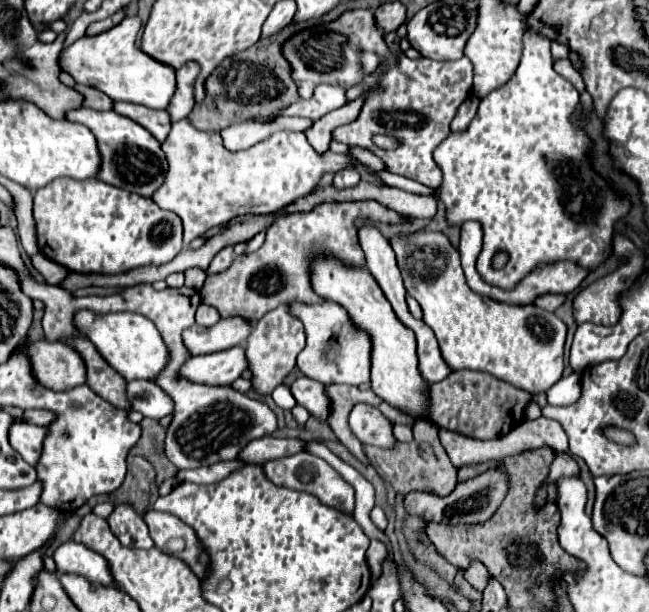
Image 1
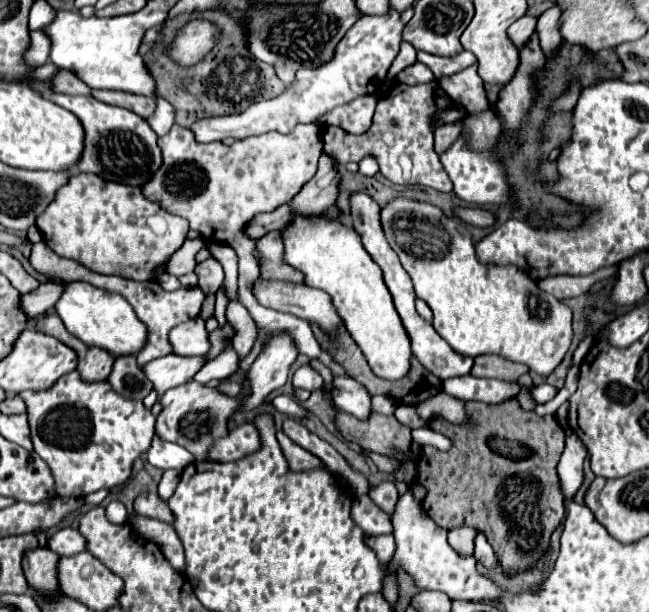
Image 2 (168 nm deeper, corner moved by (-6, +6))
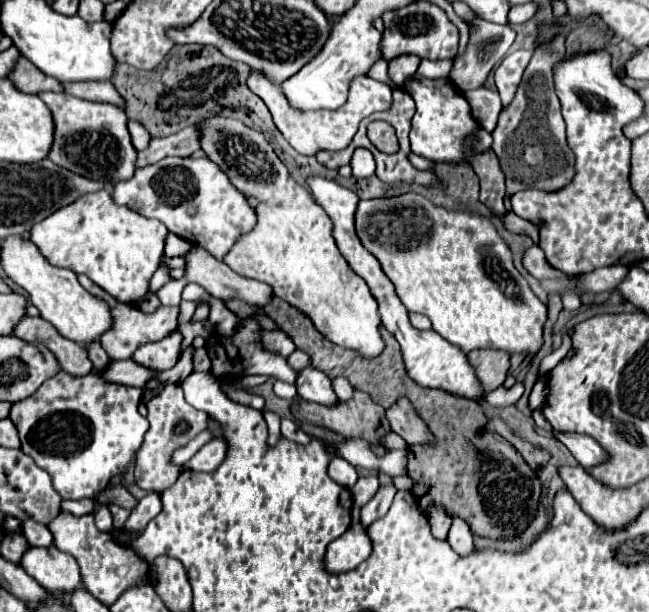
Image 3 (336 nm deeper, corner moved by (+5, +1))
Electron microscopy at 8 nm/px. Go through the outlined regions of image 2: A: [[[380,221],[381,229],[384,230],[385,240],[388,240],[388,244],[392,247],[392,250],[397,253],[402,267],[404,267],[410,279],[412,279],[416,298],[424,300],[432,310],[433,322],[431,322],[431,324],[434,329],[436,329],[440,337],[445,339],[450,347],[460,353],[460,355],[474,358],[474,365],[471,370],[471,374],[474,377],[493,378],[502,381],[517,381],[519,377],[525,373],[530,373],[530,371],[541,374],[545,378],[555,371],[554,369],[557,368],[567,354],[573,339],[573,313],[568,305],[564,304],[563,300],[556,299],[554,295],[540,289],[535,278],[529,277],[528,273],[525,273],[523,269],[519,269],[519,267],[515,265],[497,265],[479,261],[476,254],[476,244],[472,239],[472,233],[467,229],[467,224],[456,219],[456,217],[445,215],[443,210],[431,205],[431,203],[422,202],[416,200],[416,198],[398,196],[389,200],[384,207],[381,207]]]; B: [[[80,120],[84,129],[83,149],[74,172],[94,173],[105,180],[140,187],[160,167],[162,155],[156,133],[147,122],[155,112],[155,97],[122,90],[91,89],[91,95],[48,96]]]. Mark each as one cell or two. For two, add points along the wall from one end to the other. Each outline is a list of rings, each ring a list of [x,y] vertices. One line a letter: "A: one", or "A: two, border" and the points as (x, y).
A: two, border (474, 358), (478, 354), (488, 352), (500, 354), (515, 362), (522, 362), (530, 370)
B: two, border (90, 95), (109, 104), (132, 110), (146, 120)

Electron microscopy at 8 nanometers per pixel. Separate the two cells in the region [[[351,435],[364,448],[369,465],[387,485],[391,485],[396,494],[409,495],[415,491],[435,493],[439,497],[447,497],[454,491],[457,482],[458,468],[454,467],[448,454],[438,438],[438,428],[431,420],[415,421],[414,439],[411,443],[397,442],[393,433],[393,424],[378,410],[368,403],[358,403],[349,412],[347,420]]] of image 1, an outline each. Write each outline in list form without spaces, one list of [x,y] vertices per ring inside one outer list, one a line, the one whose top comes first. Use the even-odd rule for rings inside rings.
[[[363,402],[354,405],[347,422],[351,435],[361,446],[379,447],[383,450],[394,450],[397,447],[393,424],[374,405]]]
[[[431,420],[415,421],[414,439],[411,443],[397,442],[394,450],[383,450],[379,447],[363,446],[369,465],[387,485],[391,485],[396,494],[409,495],[415,491],[435,493],[439,497],[447,497],[454,491],[457,482],[458,468],[454,467],[448,454],[438,438],[438,428]]]

